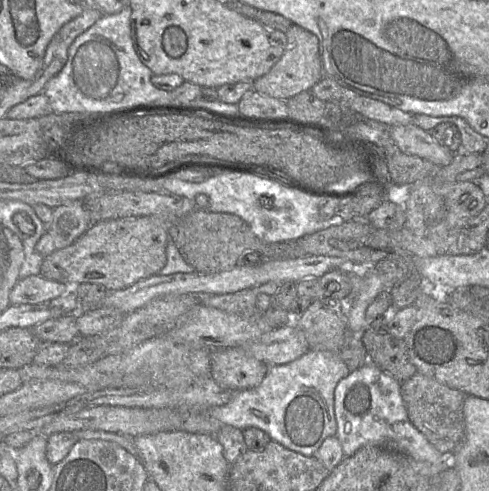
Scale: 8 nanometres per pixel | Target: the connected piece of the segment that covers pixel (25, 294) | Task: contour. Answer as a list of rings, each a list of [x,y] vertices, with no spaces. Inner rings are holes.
[[[41,274],[19,280],[10,293],[10,304],[47,304],[73,287],[47,279]]]

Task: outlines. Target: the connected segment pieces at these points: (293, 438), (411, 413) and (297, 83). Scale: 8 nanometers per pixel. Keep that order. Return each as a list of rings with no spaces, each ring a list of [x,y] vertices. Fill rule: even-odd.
[[[309,351],[282,365],[271,365],[262,383],[250,390],[233,391],[231,400],[209,410],[222,425],[241,431],[258,428],[285,448],[304,456],[315,456],[324,440],[337,435],[334,391],[339,381],[350,374],[339,352]]]
[[[416,373],[410,379],[401,382],[401,396],[411,423],[443,455],[454,455],[465,438],[463,405],[467,395]]]
[[[291,24],[285,33],[287,45],[283,55],[268,73],[252,82],[252,89],[261,94],[287,101],[295,95],[311,89],[323,78],[323,71],[318,38],[296,24]]]

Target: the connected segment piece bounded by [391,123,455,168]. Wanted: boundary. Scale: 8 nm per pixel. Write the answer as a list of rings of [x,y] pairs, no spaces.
[[[412,123],[391,126],[391,137],[399,151],[425,158],[438,168],[449,165],[455,155],[439,144],[428,131]]]

